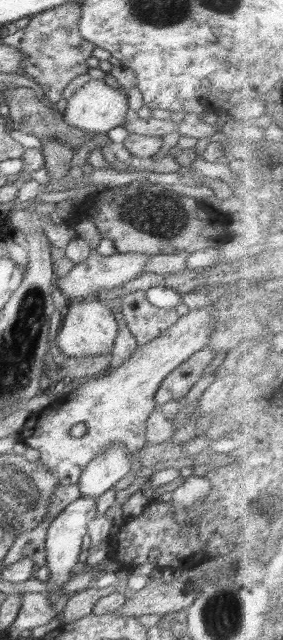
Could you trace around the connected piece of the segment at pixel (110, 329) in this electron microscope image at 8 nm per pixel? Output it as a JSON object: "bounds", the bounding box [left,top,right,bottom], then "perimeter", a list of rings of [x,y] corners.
{"bounds":[55,297,118,358],"perimeter":[[[103,297],[84,299],[81,302],[70,302],[62,327],[58,330],[55,344],[68,358],[108,355],[110,347],[118,335],[118,322],[114,318],[107,301]]]}

